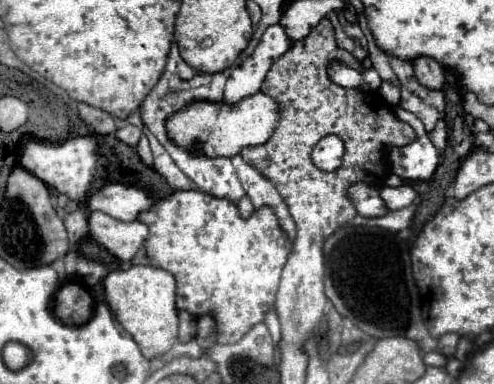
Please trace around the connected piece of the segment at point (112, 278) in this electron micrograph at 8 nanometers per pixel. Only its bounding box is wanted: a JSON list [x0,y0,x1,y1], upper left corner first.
[104,265,178,359]

